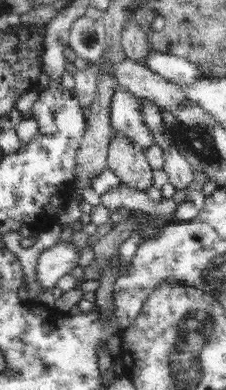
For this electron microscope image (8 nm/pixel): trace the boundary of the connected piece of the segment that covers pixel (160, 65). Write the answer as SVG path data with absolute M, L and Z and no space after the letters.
M153 51L141 62L143 66L175 84L193 84L204 78L203 71L187 59L175 56L172 52Z

